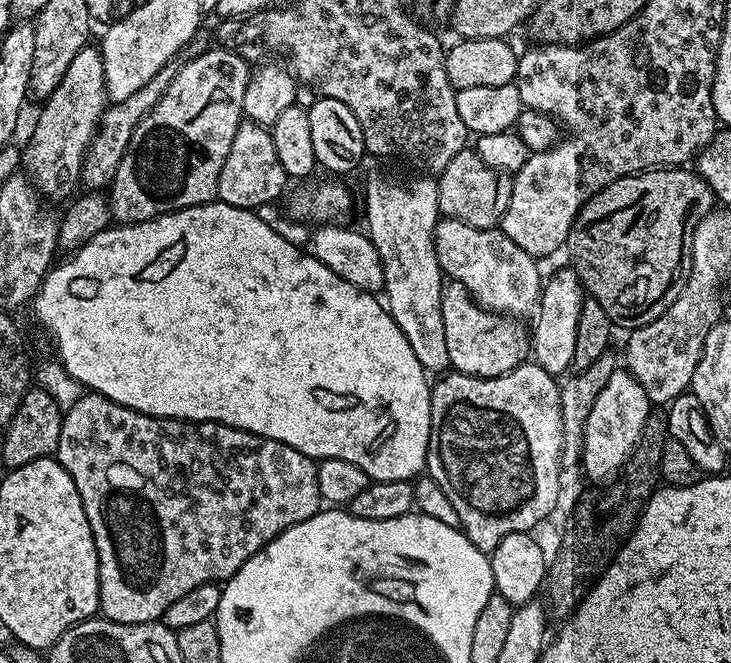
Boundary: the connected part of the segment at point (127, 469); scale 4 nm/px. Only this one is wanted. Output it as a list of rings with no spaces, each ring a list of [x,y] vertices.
[[[93,391],[78,398],[78,402],[74,402],[74,406],[70,406],[64,412],[64,421],[54,458],[63,466],[66,474],[74,478],[74,486],[78,486],[78,494],[82,498],[86,518],[94,534],[94,546],[98,550],[100,559],[100,612],[103,619],[113,620],[119,624],[150,624],[159,621],[163,617],[166,606],[170,606],[170,602],[178,602],[178,598],[194,590],[194,586],[227,582],[247,560],[254,554],[258,554],[258,550],[262,550],[270,541],[278,538],[278,534],[282,534],[298,522],[306,522],[306,518],[322,511],[322,501],[316,481],[317,461],[294,450],[294,446],[286,446],[282,442],[241,428],[217,424],[214,420],[199,422],[167,420],[165,416],[142,414],[110,398],[99,396]]]

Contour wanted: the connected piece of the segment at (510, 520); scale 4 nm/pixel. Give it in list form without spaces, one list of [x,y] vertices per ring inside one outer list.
[[[525,362],[514,370],[510,370],[506,374],[495,376],[494,378],[467,376],[466,374],[452,370],[447,374],[441,375],[437,380],[440,381],[437,384],[435,381],[431,385],[432,405],[430,406],[430,414],[432,415],[432,429],[430,430],[430,446],[428,447],[426,472],[427,475],[434,478],[434,482],[438,482],[438,486],[442,486],[443,492],[446,493],[446,498],[450,498],[451,504],[454,505],[454,510],[458,510],[460,528],[464,535],[468,537],[468,541],[478,550],[491,554],[498,546],[498,542],[502,542],[502,538],[506,538],[506,534],[530,532],[531,527],[537,525],[548,514],[549,505],[557,501],[559,472],[562,467],[560,459],[560,455],[562,454],[561,385],[558,383],[557,377],[551,376],[549,372],[542,370],[542,366],[538,366],[534,362]]]

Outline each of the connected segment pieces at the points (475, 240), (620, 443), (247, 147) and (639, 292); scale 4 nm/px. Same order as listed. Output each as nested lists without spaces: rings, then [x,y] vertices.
[[[443,217],[435,228],[435,253],[441,273],[453,283],[466,286],[473,299],[488,312],[512,318],[531,317],[543,288],[537,259],[495,228],[478,228]]]
[[[618,370],[610,374],[610,382],[606,382],[602,394],[594,401],[594,410],[590,410],[590,418],[584,423],[584,455],[582,467],[589,481],[611,481],[627,463],[632,451],[640,442],[645,424],[650,419],[650,401],[646,390],[627,370]]]
[[[250,119],[241,122],[234,134],[234,142],[230,142],[230,154],[226,154],[226,162],[218,178],[216,195],[219,203],[260,210],[263,209],[263,204],[268,204],[283,194],[284,183],[289,183],[289,180],[282,170],[282,162],[278,162],[271,131]]]
[[[661,166],[658,168],[649,168],[647,172],[637,172],[635,176],[623,176],[615,180],[610,186],[606,186],[598,194],[594,194],[594,198],[590,198],[582,206],[582,210],[574,218],[574,222],[570,226],[570,234],[566,245],[566,253],[570,259],[570,267],[578,274],[580,283],[584,286],[584,291],[591,299],[598,302],[598,306],[602,306],[602,310],[606,310],[606,314],[617,325],[620,324],[627,330],[635,330],[646,326],[650,322],[654,322],[654,318],[658,318],[667,308],[674,306],[674,302],[682,294],[682,290],[688,284],[688,275],[690,274],[690,266],[692,265],[692,235],[698,226],[698,222],[708,212],[713,211],[714,197],[710,186],[703,180],[699,172],[689,170],[684,166]]]

